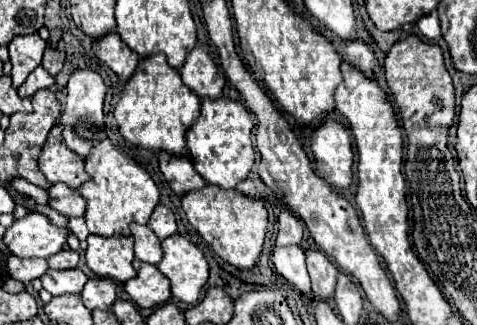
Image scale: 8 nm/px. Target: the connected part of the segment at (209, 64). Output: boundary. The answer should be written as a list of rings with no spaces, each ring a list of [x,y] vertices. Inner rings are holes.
[[[194,48],[186,56],[184,66],[180,68],[180,76],[182,76],[182,82],[198,98],[202,98],[202,100],[204,98],[210,98],[210,100],[222,98],[222,88],[226,84],[226,78],[204,48]]]

